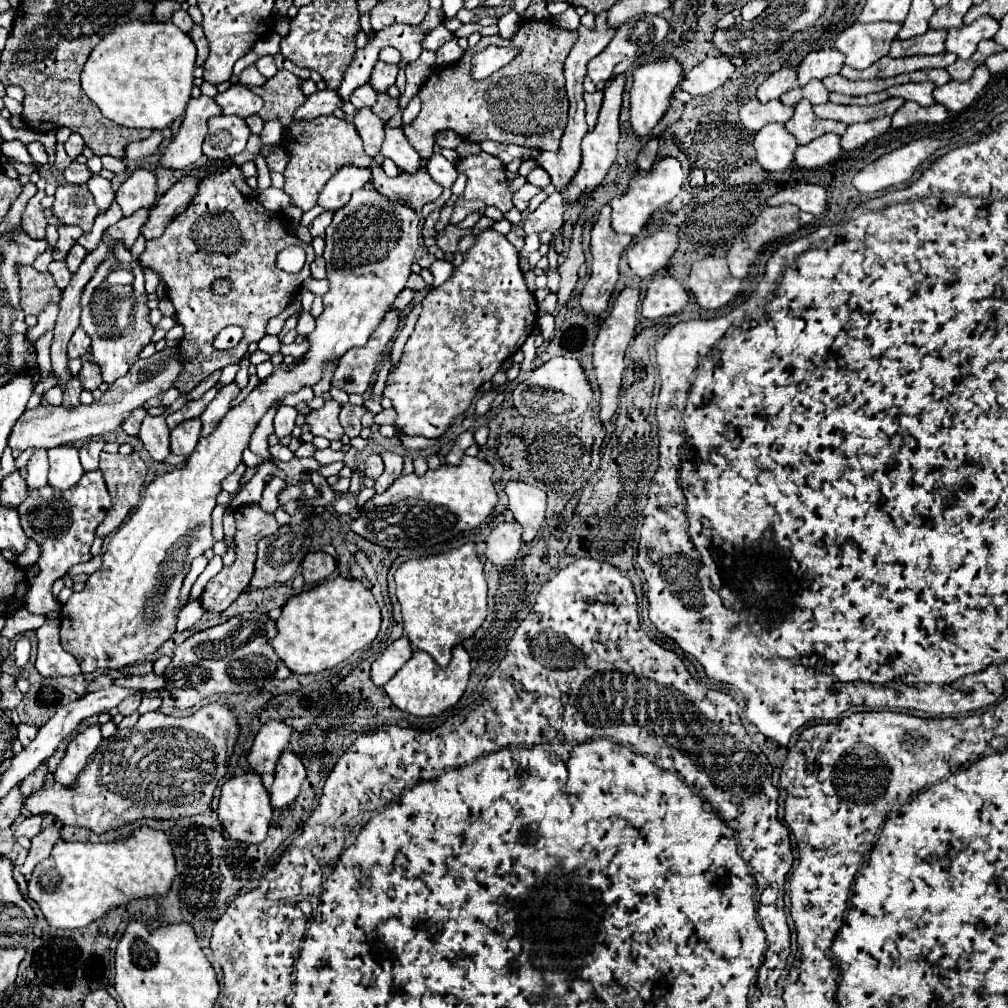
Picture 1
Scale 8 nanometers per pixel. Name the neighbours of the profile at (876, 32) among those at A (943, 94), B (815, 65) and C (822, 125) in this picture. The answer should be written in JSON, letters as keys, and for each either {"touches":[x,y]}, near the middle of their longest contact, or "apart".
{"A":"apart","B":{"touches":[840,52]},"C":"apart"}

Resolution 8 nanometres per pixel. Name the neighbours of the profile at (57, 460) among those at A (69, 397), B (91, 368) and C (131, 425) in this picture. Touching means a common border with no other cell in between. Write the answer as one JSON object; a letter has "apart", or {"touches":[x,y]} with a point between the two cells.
{"A":"apart","B":"apart","C":"apart"}

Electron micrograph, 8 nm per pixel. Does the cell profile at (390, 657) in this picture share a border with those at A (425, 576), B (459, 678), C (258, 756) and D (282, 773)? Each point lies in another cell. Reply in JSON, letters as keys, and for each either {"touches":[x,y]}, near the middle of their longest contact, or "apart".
{"A":{"touches":[409,641]},"B":{"touches":[399,668]},"C":"apart","D":"apart"}

